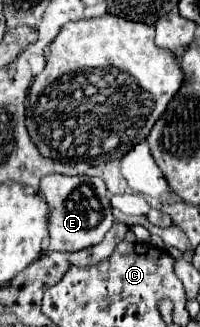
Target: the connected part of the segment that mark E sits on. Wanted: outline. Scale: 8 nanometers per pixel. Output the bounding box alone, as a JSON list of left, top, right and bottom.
[41,175,113,253]

